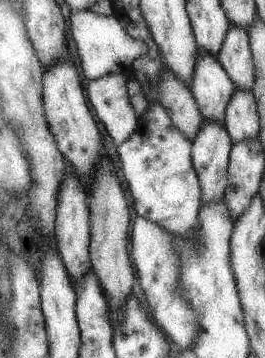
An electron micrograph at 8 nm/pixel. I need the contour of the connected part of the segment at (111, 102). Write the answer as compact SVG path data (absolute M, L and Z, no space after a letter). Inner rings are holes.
M106 74L86 82L86 97L116 145L126 141L136 127L136 113L128 100L128 77Z

